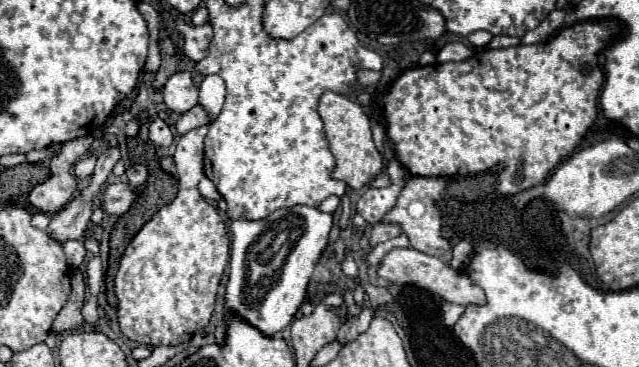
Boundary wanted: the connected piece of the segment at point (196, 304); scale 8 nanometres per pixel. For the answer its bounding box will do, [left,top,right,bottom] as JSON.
[115,121,229,347]

